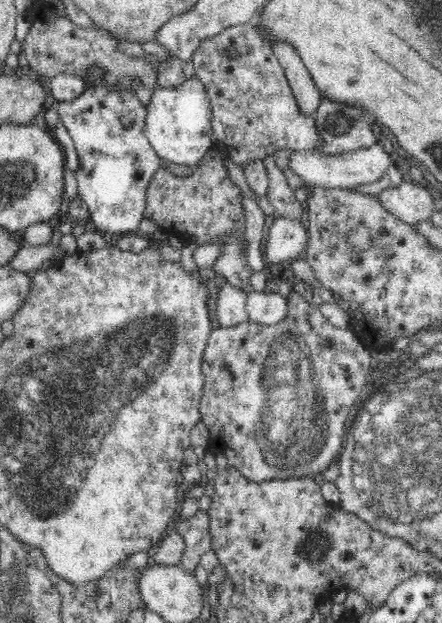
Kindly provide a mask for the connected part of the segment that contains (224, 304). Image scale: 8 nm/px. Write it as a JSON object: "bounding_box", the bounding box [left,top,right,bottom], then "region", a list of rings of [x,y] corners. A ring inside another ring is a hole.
{"bounding_box":[216,282,249,328],"region":[[[219,282],[216,290],[216,320],[222,327],[230,328],[249,320],[246,312],[248,293],[233,288],[227,282]]]}

